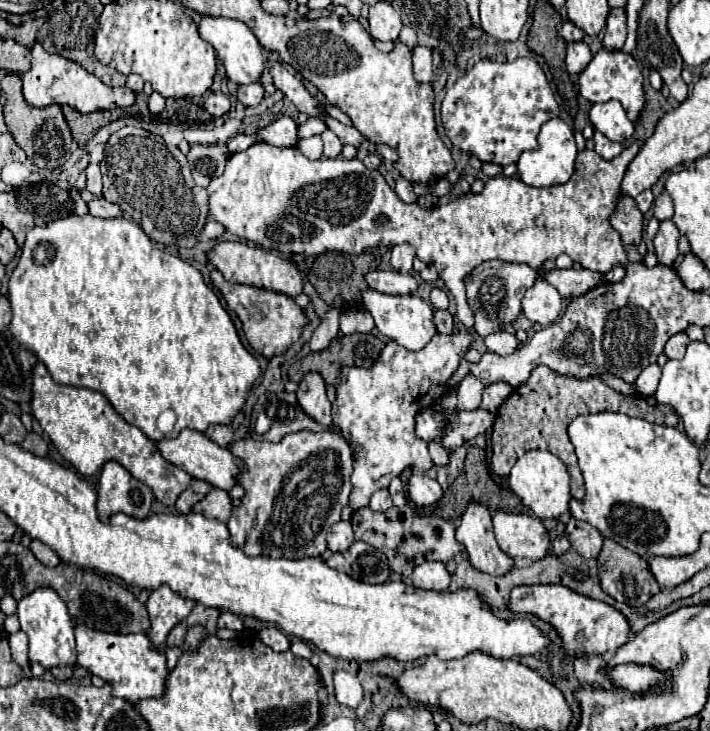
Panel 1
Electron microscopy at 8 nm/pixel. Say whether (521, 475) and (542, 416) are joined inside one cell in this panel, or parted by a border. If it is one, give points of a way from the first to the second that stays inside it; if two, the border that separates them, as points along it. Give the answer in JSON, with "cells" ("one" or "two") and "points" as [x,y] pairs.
{"cells":"two","points":[[505,479],[509,477],[516,460],[520,456],[533,449],[545,450],[558,456],[566,465],[571,478],[571,498]]}

